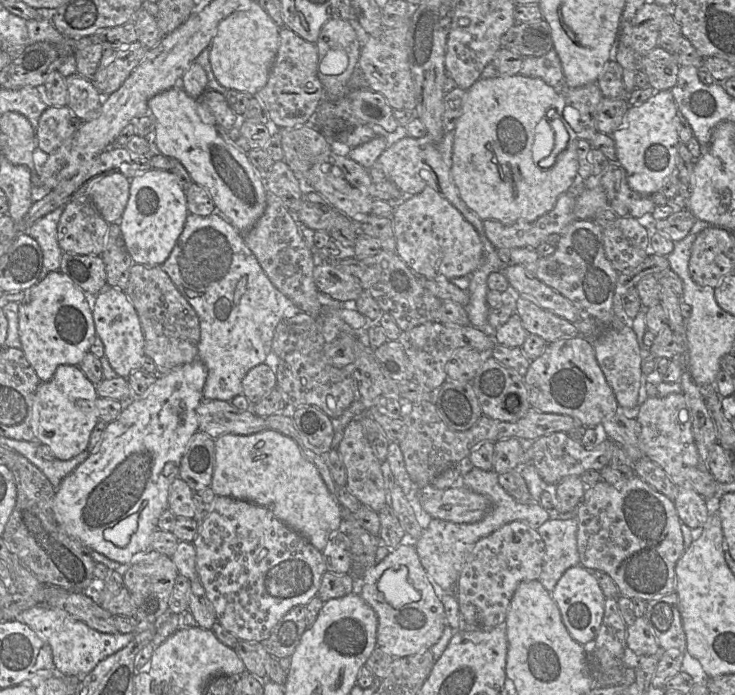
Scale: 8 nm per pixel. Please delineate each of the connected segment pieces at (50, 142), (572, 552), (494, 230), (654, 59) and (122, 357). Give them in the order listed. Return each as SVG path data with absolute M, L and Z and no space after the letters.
M48 106L35 130L37 147L47 154L53 153L73 136L81 122L67 106Z
M555 516L537 528L545 544L543 566L538 580L549 592L552 592L568 568L580 563L577 529L575 518L562 520Z
M569 192L560 195L552 210L531 222L507 225L497 220L483 220L485 234L496 249L536 249L547 236L561 234L576 219L573 214L576 197Z
M655 47L644 55L642 70L654 90L671 90L677 82L680 65L674 55Z
M106 287L99 292L91 299L91 305L96 335L101 339L104 345L105 357L108 359L110 366L117 376L128 378L132 372L140 369L145 356L144 335L134 306L124 291L113 287Z

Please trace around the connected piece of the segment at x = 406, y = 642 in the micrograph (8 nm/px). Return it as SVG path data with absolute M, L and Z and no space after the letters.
M412 543L398 545L362 578L355 578L352 593L358 594L375 612L378 619L377 646L393 658L430 649L446 626L444 606Z

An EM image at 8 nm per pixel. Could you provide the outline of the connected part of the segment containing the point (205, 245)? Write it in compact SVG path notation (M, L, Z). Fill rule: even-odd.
M219 212L208 216L189 213L182 233L161 267L193 307L199 319L197 359L207 369L203 399L230 402L243 394L242 380L248 371L262 364L272 351L272 340L279 322L303 311L274 287L247 247L243 235Z

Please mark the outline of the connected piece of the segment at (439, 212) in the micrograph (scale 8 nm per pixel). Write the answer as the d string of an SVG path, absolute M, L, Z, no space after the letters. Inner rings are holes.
M426 186L418 194L405 196L394 207L391 219L396 238L396 253L419 277L452 279L472 274L481 265L483 245L477 231L447 199L430 186Z

